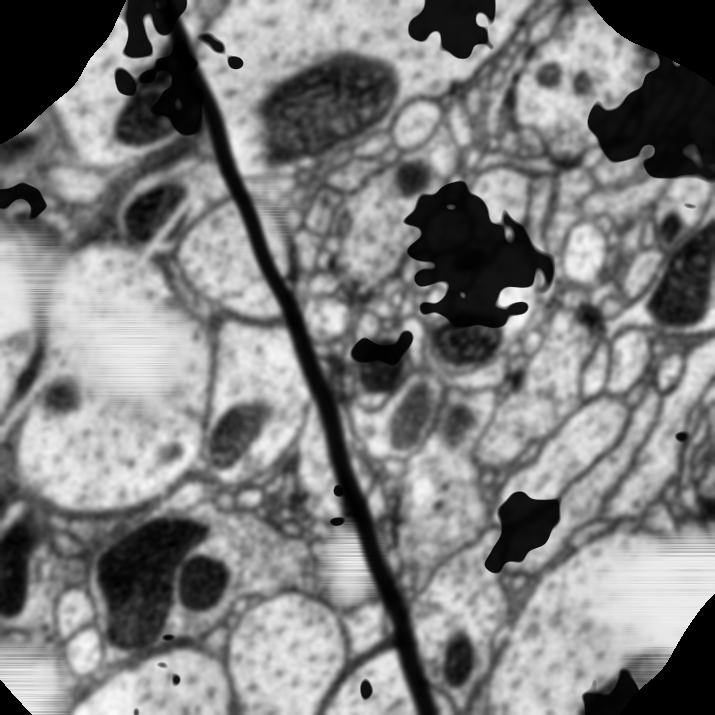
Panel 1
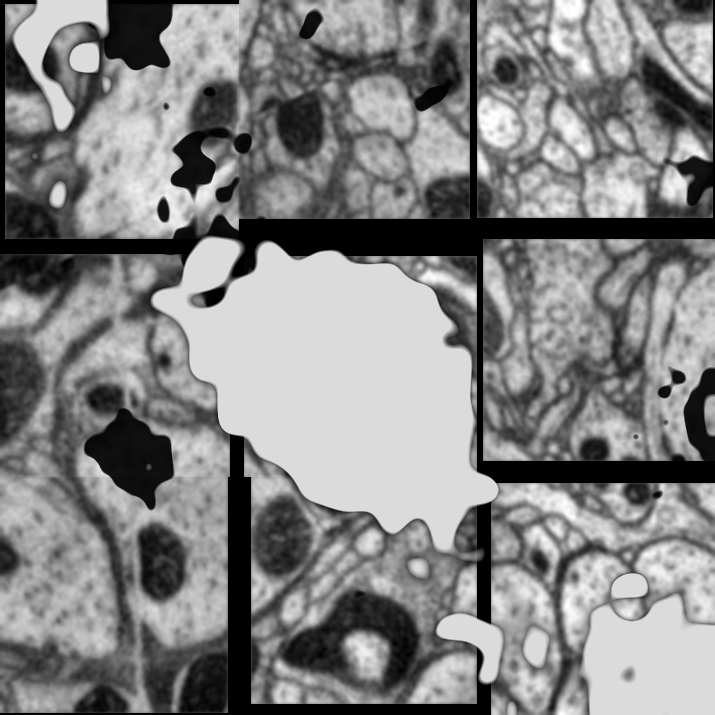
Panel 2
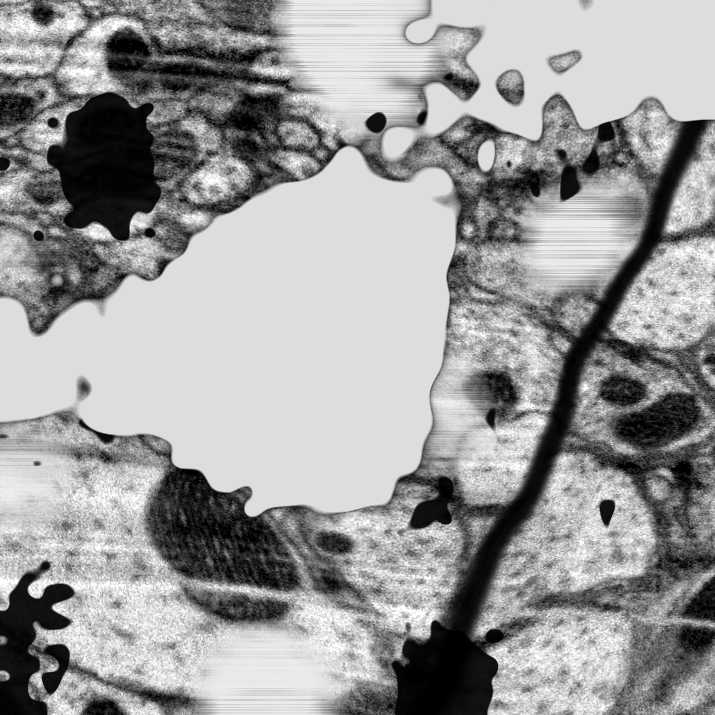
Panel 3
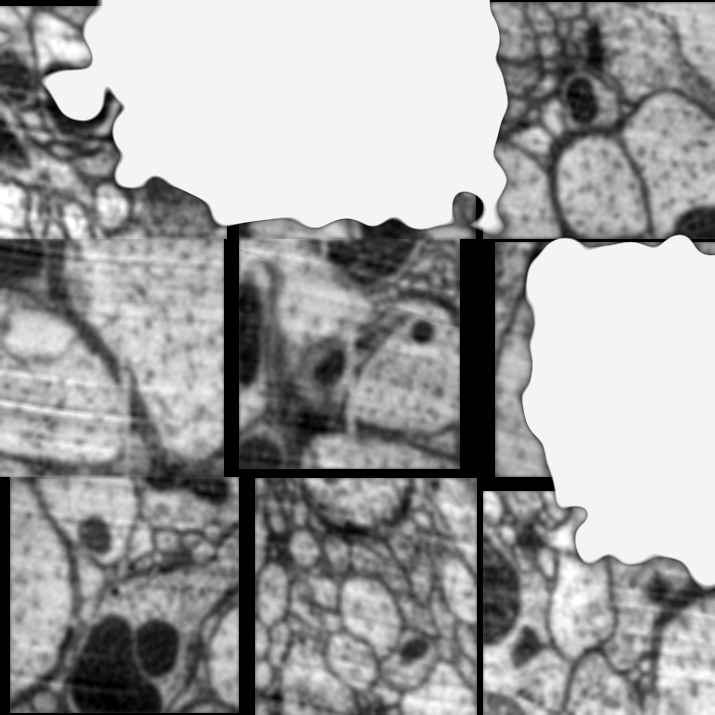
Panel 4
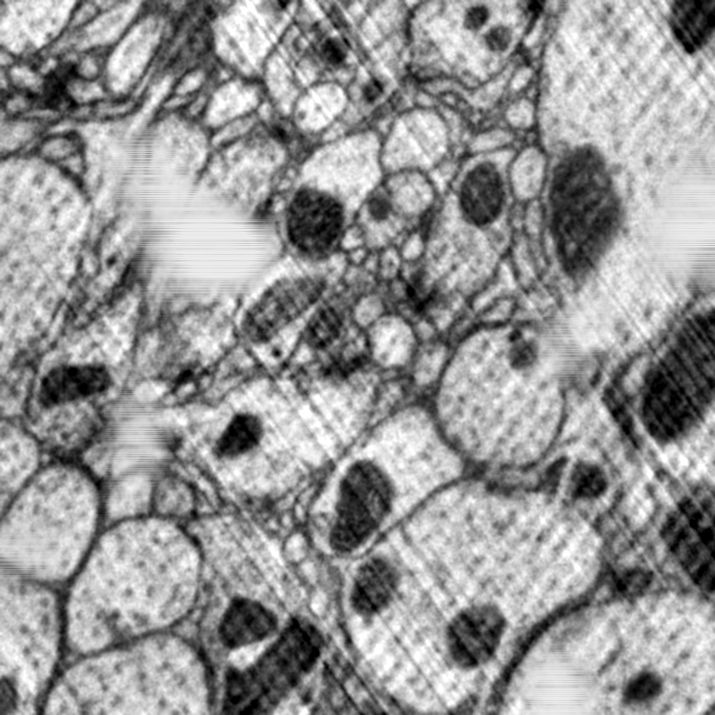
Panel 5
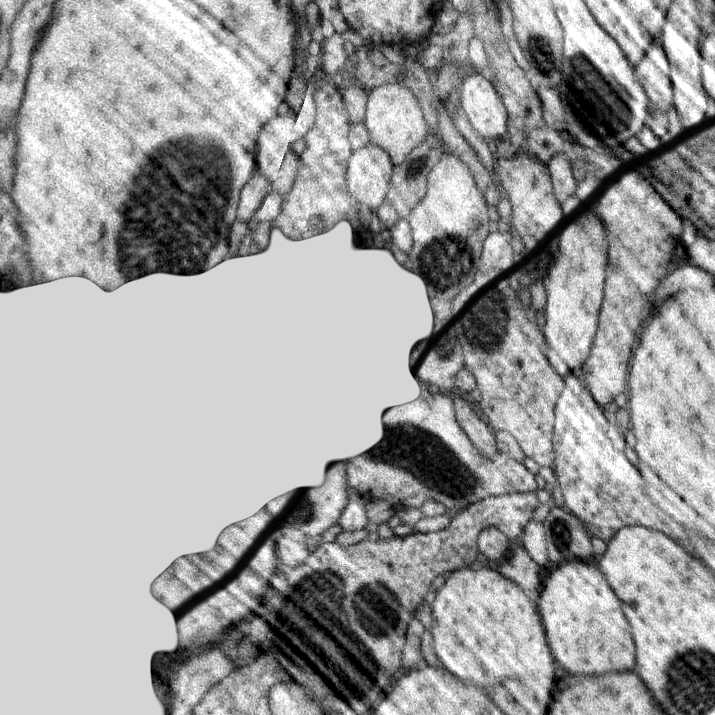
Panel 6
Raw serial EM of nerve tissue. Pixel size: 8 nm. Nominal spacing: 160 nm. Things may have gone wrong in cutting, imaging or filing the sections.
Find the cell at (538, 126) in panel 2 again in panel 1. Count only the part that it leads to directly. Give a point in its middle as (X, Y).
(642, 272)

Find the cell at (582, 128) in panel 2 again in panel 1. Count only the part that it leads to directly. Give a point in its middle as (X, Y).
(631, 361)

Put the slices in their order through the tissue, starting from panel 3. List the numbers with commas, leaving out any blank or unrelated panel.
3, 4, 6, 1, 5, 2

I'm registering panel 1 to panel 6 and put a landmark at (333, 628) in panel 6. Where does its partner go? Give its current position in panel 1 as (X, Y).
(157, 576)

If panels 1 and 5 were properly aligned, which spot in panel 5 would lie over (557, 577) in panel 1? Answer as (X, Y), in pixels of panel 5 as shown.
(63, 282)

